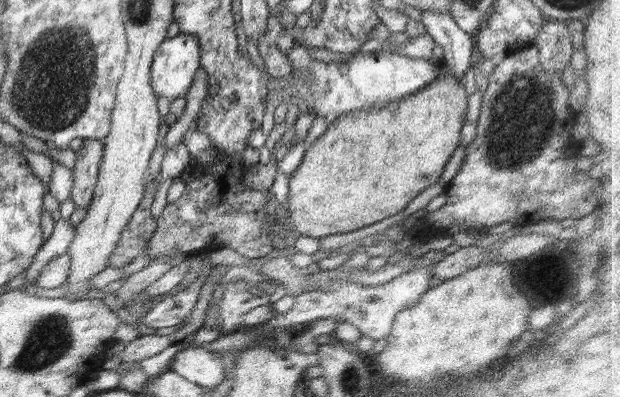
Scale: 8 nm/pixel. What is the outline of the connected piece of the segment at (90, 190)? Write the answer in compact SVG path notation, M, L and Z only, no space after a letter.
M84 139L82 148L76 151L77 160L73 167L74 187L69 198L78 209L87 208L93 199L103 149L103 140Z

